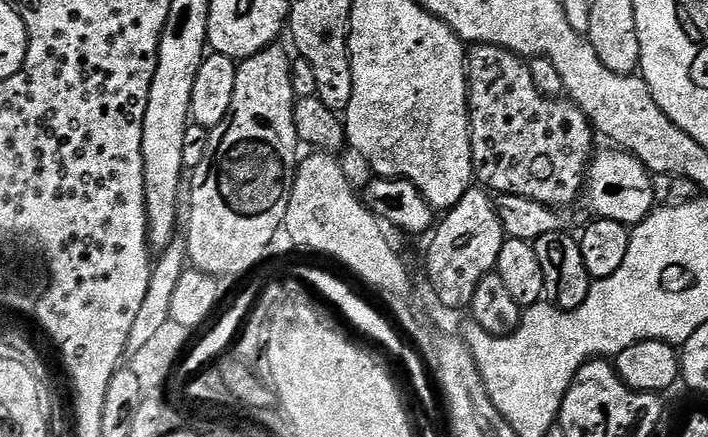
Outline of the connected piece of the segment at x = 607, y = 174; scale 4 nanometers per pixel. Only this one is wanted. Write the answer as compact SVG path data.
M623 150L604 152L591 161L586 173L586 196L597 217L613 220L625 226L641 224L657 207L656 192L652 189L653 173L637 156Z

